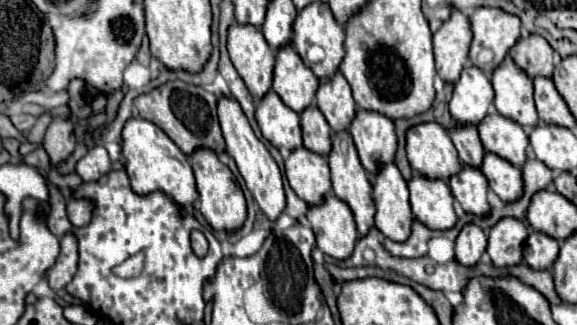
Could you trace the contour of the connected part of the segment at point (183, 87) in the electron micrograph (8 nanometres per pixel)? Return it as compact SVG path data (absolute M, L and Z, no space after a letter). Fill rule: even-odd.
M182 80L166 82L164 86L154 88L148 94L136 96L134 106L140 110L140 116L158 124L186 156L190 156L200 146L212 148L218 154L224 150L224 138L216 116L216 96L200 86L186 84Z

